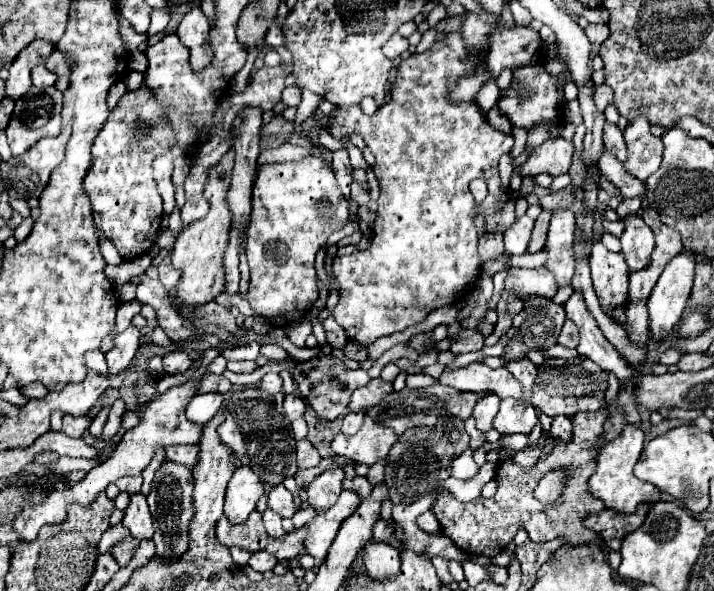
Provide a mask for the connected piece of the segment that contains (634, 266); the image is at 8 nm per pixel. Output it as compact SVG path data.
M629 214L625 218L621 246L629 270L641 270L649 266L649 256L653 254L653 232L637 214Z

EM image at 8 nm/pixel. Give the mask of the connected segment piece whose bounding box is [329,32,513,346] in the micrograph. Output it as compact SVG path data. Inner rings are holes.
M451 32L447 40L435 42L431 50L401 60L393 100L383 104L373 116L363 114L359 106L335 108L331 114L331 136L339 140L349 138L349 134L359 134L377 158L373 170L381 178L381 194L377 200L379 210L373 224L371 246L349 256L335 256L333 260L333 274L341 284L341 300L333 310L333 318L347 332L349 340L359 342L361 346L369 346L381 336L423 322L429 312L453 304L475 288L481 272L477 240L479 234L485 232L485 216L497 212L505 204L497 162L503 154L511 152L513 136L495 130L473 102L447 102L449 88L455 86L461 76L471 74L473 68L475 56L467 54L461 34ZM475 178L483 178L489 188L487 198L479 204L481 214L477 218L473 218L475 200L469 192L469 182Z

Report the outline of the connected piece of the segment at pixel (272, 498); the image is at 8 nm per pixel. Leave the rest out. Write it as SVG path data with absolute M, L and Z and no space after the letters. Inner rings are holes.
M275 486L269 492L269 508L279 514L281 518L291 518L295 514L295 506L293 506L293 494L283 486Z

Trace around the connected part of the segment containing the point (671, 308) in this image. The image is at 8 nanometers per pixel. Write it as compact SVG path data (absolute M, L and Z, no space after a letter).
M679 254L665 266L647 302L653 340L665 340L679 324L689 300L693 276L695 260L691 254Z

